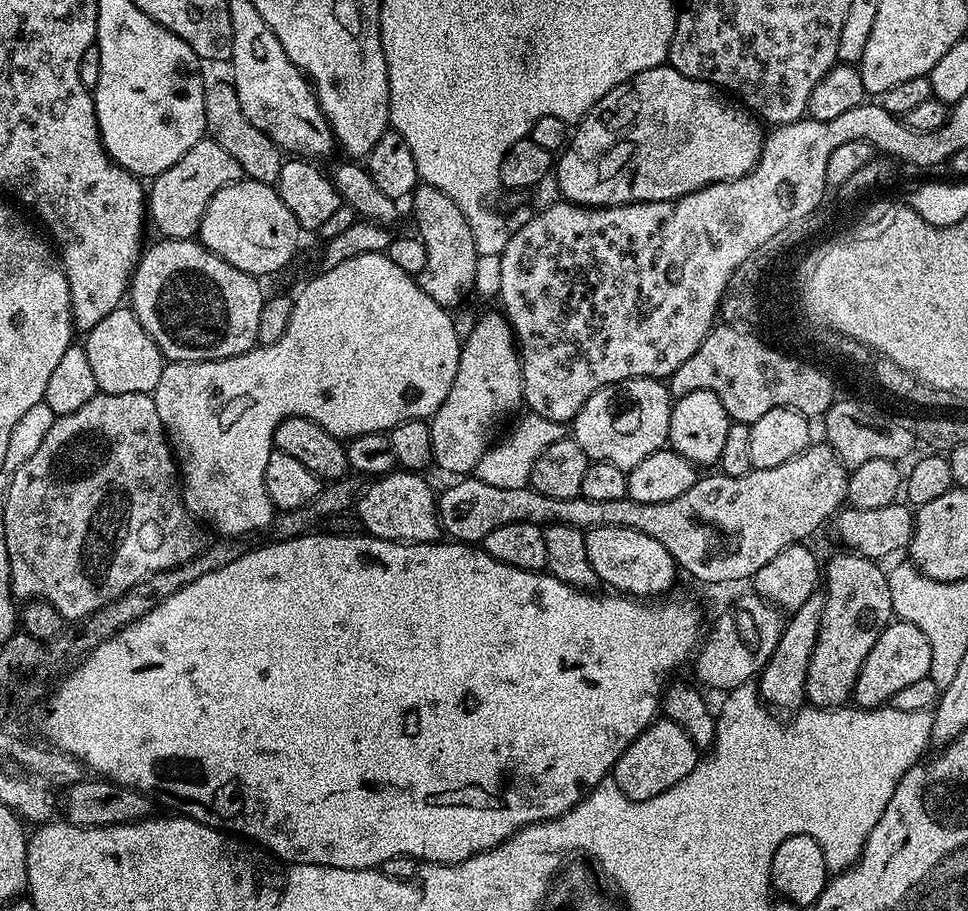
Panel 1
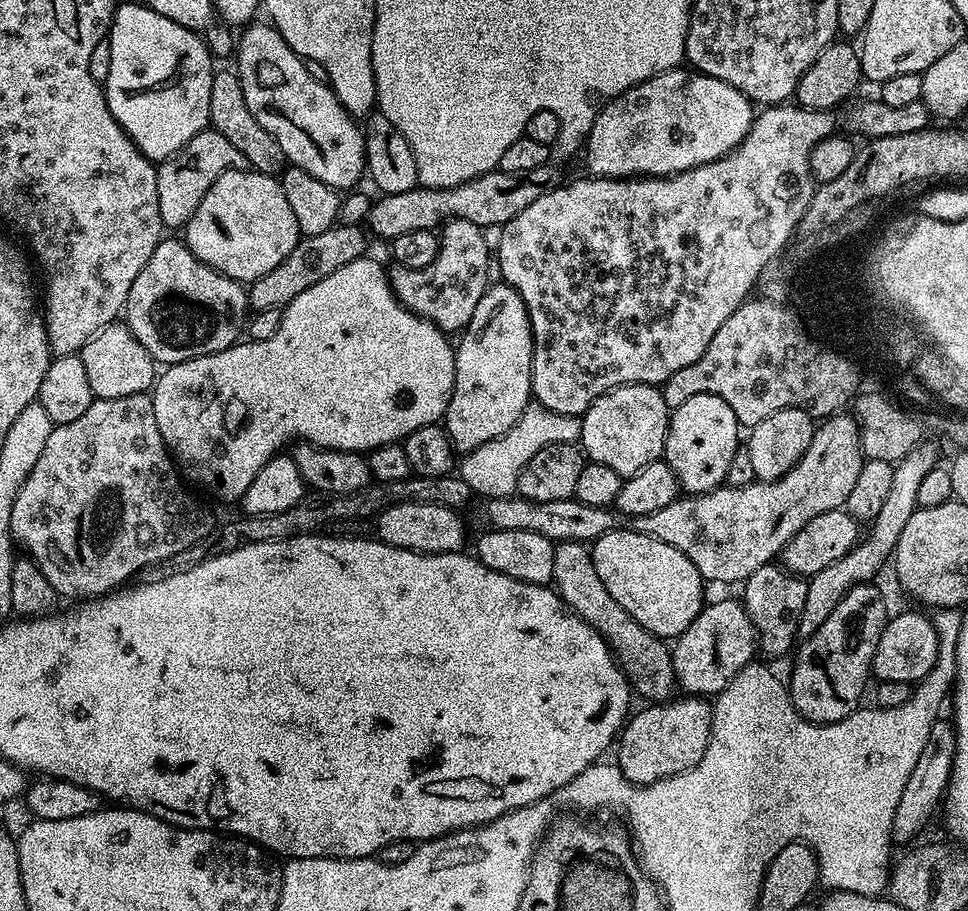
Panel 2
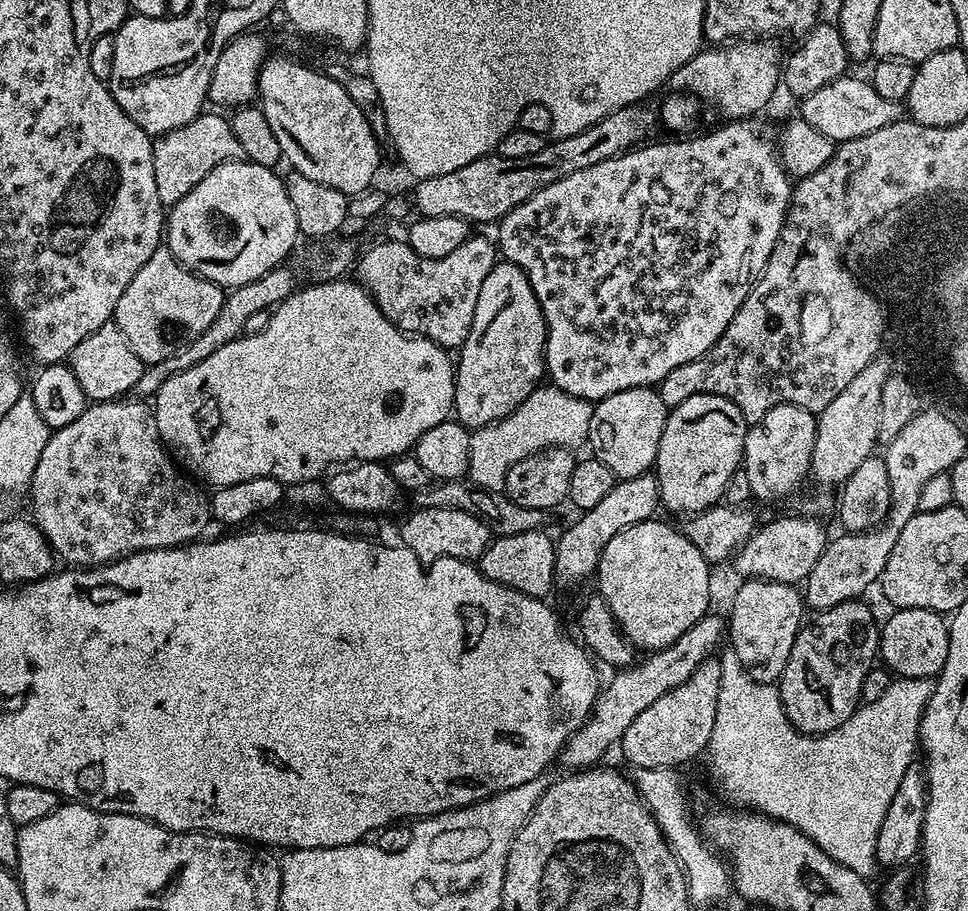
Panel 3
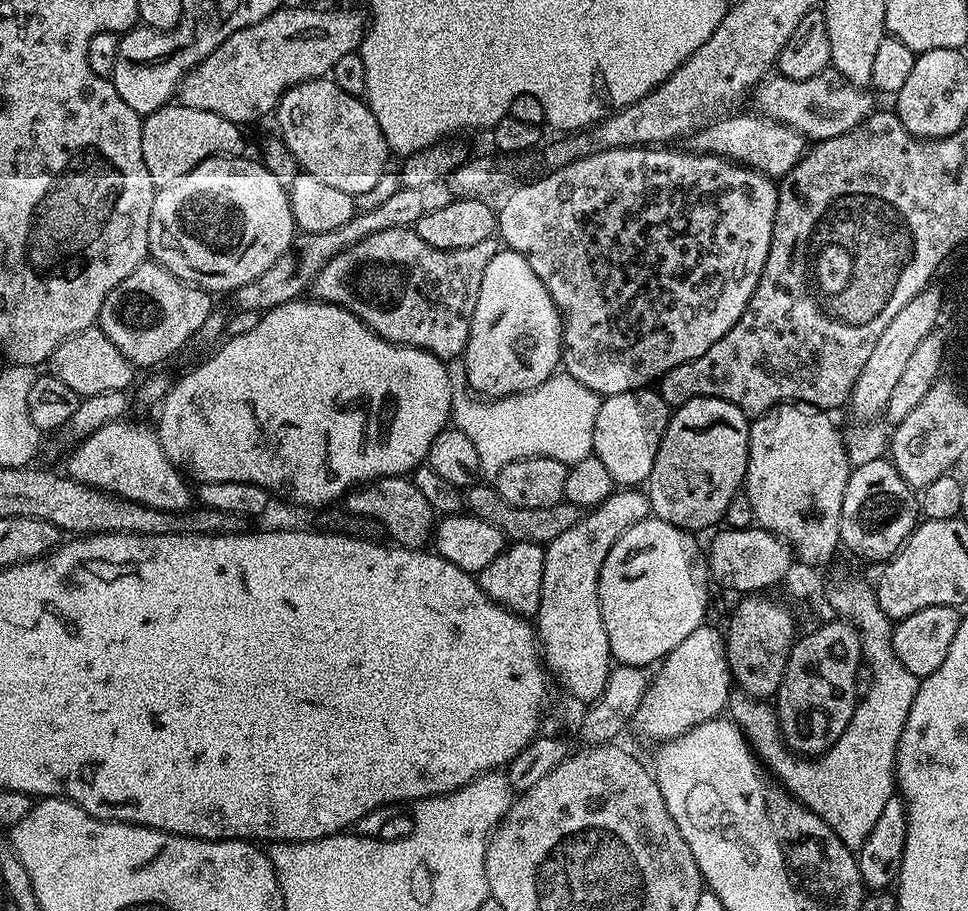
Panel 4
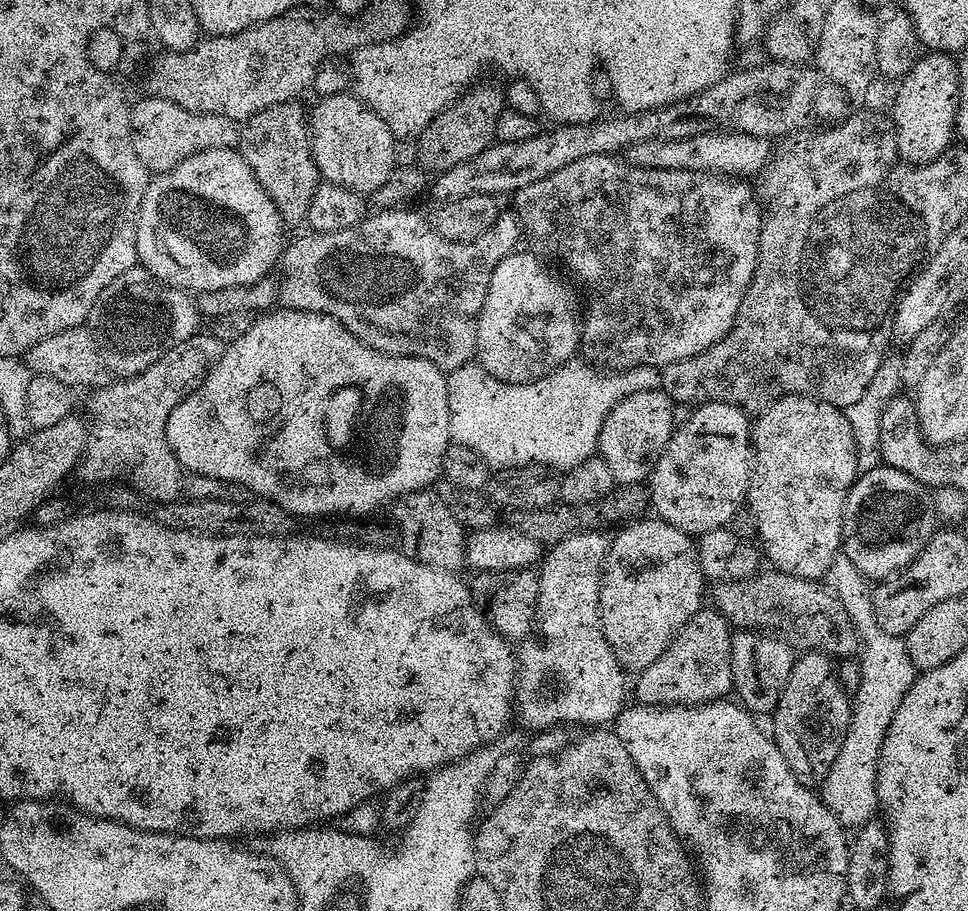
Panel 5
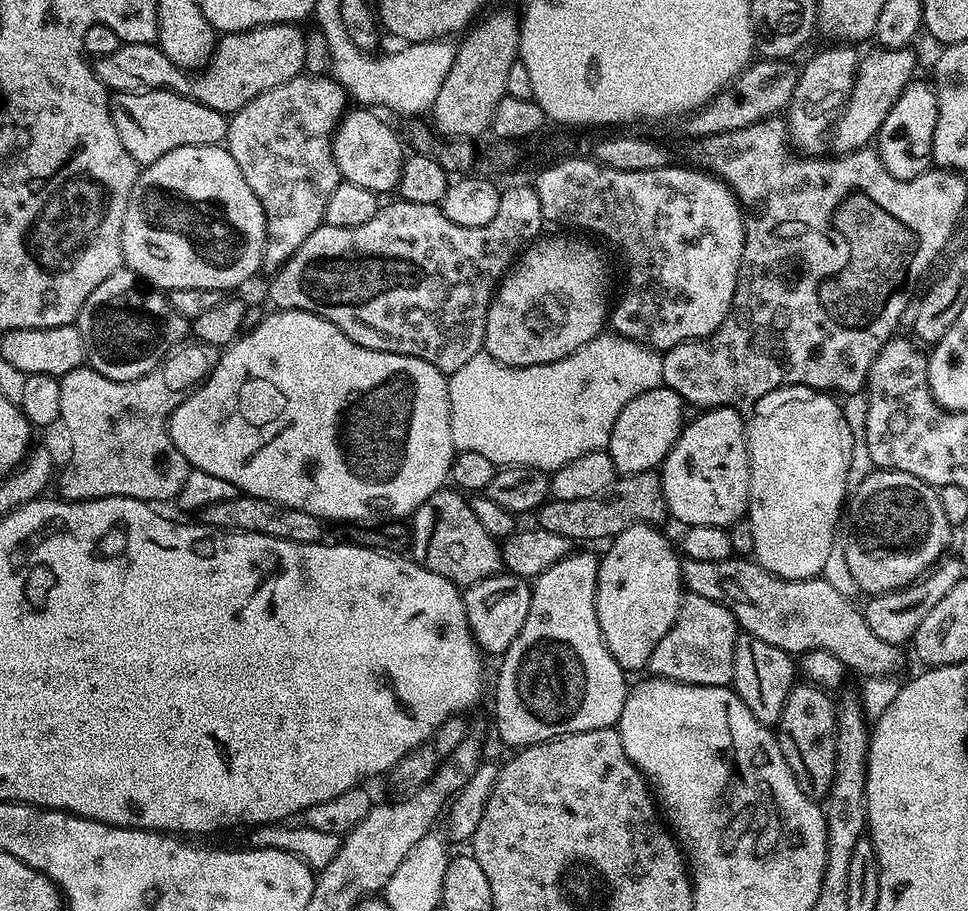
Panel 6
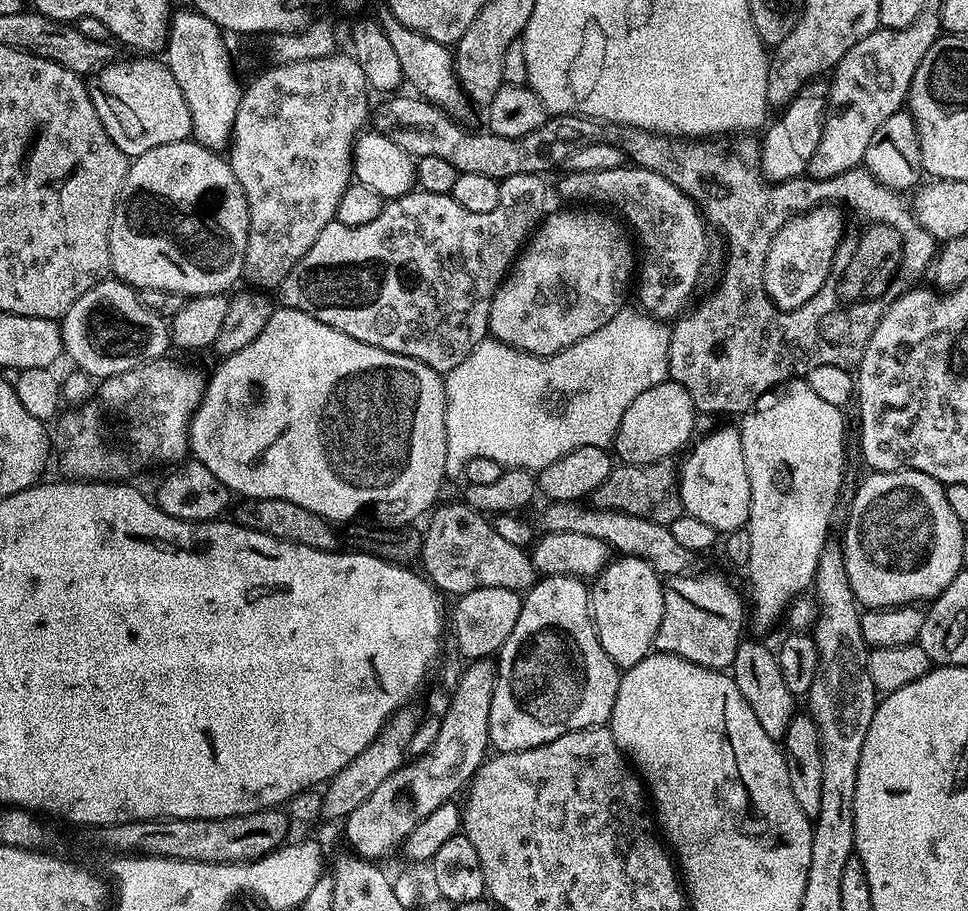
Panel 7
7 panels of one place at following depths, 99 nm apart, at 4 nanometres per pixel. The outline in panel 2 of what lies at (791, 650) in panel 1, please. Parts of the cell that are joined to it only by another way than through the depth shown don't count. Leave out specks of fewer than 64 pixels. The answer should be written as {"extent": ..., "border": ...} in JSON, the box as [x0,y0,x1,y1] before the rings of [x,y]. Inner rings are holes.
{"extent":[799,448,936,638],"border":[[[915,448],[909,451],[903,459],[897,461],[894,466],[894,479],[890,485],[890,491],[886,493],[886,502],[882,502],[882,510],[878,510],[876,517],[867,525],[862,539],[852,547],[838,562],[830,562],[826,570],[818,570],[808,580],[806,590],[806,603],[802,605],[802,618],[800,619],[799,635],[807,638],[830,618],[834,606],[842,602],[842,598],[850,589],[859,584],[866,584],[875,581],[876,575],[880,572],[880,567],[884,563],[889,563],[890,557],[895,553],[896,543],[901,537],[903,527],[909,522],[910,518],[917,510],[917,494],[919,483],[925,478],[926,474],[936,466],[936,454],[930,448]]]}

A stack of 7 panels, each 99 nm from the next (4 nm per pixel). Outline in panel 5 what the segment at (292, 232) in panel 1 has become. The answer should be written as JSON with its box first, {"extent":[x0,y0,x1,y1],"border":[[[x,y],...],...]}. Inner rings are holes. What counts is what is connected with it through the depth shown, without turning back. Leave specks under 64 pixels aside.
{"extent":[136,148,286,294],"border":[[[236,148],[202,150],[174,166],[174,170],[149,179],[136,223],[136,259],[145,264],[149,277],[177,290],[199,294],[222,286],[242,286],[261,280],[273,271],[272,267],[277,267],[286,247],[284,231],[286,225],[278,214],[278,206],[262,190],[262,182],[254,178],[254,170],[250,170],[240,151]]]}

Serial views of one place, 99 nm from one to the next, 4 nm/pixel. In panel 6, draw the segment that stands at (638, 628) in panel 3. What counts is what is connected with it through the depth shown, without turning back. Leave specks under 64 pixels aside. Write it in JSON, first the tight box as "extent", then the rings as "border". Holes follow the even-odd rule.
{"extent":[596,522,686,674],"border":[[[648,522],[635,524],[622,530],[609,543],[612,545],[609,546],[608,553],[599,557],[600,569],[596,579],[598,626],[610,654],[628,674],[633,674],[632,672],[638,671],[639,668],[643,669],[647,665],[650,654],[654,654],[654,646],[658,646],[666,630],[674,626],[680,613],[680,601],[686,595],[680,578],[682,560],[673,541],[671,544],[658,529],[651,528],[650,524]]]}

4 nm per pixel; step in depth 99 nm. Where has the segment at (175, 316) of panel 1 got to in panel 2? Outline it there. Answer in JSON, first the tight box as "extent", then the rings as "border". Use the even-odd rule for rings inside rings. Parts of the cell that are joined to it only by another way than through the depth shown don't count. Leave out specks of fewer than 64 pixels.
{"extent":[122,238,250,365],"border":[[[164,238],[154,250],[150,262],[146,262],[138,278],[134,278],[134,286],[130,286],[122,316],[134,338],[146,346],[157,365],[181,364],[195,356],[209,356],[226,350],[241,339],[250,316],[248,291],[241,281],[206,266],[206,262],[202,262],[190,251],[183,239]]]}

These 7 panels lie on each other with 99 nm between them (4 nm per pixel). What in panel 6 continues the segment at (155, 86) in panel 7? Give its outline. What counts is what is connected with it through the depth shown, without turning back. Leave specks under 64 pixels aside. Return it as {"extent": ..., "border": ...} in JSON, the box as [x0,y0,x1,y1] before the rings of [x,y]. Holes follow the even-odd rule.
{"extent":[110,88,229,166],"border":[[[155,88],[153,92],[117,92],[111,97],[110,107],[122,146],[140,166],[158,162],[162,154],[170,154],[178,146],[224,144],[228,134],[229,117],[225,113],[164,88]]]}

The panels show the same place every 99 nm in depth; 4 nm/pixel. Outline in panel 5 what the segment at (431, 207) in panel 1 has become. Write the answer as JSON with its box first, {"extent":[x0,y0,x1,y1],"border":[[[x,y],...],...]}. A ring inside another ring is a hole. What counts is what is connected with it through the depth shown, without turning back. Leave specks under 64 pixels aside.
{"extent":[278,206,522,374],"border":[[[401,206],[376,210],[365,215],[358,226],[350,226],[350,230],[312,232],[293,244],[291,241],[278,261],[279,267],[284,267],[284,277],[278,280],[278,300],[284,308],[321,312],[334,318],[374,350],[422,358],[447,374],[476,356],[478,318],[490,290],[490,278],[498,262],[517,251],[516,243],[522,240],[520,220],[515,211],[504,210],[486,234],[470,242],[454,242],[438,234],[429,217],[427,220],[422,213],[410,209]]]}

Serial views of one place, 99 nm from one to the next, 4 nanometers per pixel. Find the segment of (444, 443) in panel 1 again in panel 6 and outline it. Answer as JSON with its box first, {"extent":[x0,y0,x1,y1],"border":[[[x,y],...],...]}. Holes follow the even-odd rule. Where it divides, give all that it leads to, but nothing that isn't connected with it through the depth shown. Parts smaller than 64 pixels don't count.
{"extent":[483,235,610,368],"border":[[[545,235],[543,238],[537,239],[531,246],[525,247],[523,251],[521,251],[512,267],[505,272],[504,278],[500,281],[496,294],[492,298],[492,305],[488,307],[483,351],[487,353],[487,355],[493,356],[500,364],[507,364],[510,368],[529,368],[530,366],[549,364],[555,360],[561,360],[570,354],[574,354],[574,350],[586,346],[586,342],[590,342],[595,336],[601,335],[601,333],[605,331],[606,321],[610,316],[610,296],[608,300],[608,264],[604,261],[603,254],[600,253],[594,245],[587,244],[587,242],[592,243],[587,239],[576,238],[580,240],[571,240],[571,238],[568,237],[571,235],[556,235],[560,236],[546,237],[547,235]]]}

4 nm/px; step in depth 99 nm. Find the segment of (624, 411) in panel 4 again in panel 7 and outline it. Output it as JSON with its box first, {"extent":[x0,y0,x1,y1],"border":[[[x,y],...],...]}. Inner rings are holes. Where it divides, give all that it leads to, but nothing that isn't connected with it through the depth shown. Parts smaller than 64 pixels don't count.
{"extent":[614,382,698,464],"border":[[[665,382],[654,386],[642,394],[638,394],[638,398],[634,398],[634,402],[630,402],[630,406],[626,406],[626,414],[622,414],[614,437],[614,449],[616,448],[617,452],[615,455],[617,457],[620,455],[624,464],[653,464],[656,460],[675,457],[675,452],[684,443],[687,445],[693,439],[692,427],[695,426],[696,419],[698,419],[696,405],[693,404],[690,394],[682,385]]]}

